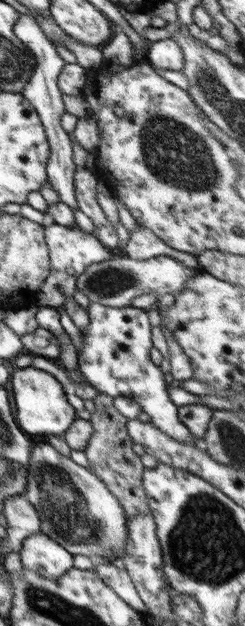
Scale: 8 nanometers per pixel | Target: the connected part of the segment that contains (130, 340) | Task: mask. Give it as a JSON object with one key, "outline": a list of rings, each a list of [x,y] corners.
{"outline":[[[90,303],[87,308],[87,316],[89,316],[89,325],[87,331],[81,333],[83,338],[83,349],[78,352],[78,370],[81,372],[84,380],[90,386],[97,389],[100,393],[105,393],[107,396],[125,396],[134,400],[141,410],[148,414],[150,423],[154,424],[167,436],[175,439],[175,441],[183,441],[183,443],[191,443],[197,447],[197,440],[193,438],[193,434],[183,424],[178,417],[178,406],[171,402],[168,393],[168,384],[165,382],[163,372],[160,367],[157,367],[150,358],[152,346],[152,326],[150,324],[146,310],[133,308],[110,308],[101,304]]]}

